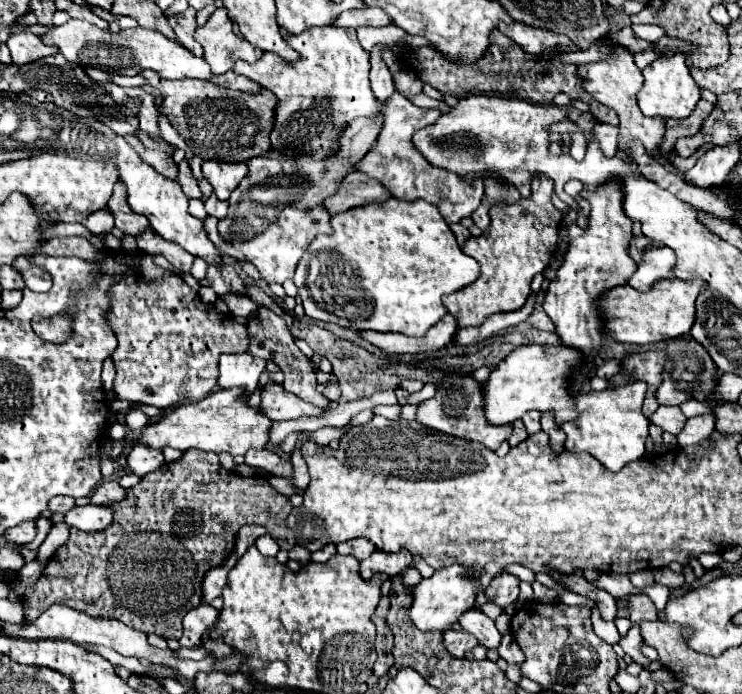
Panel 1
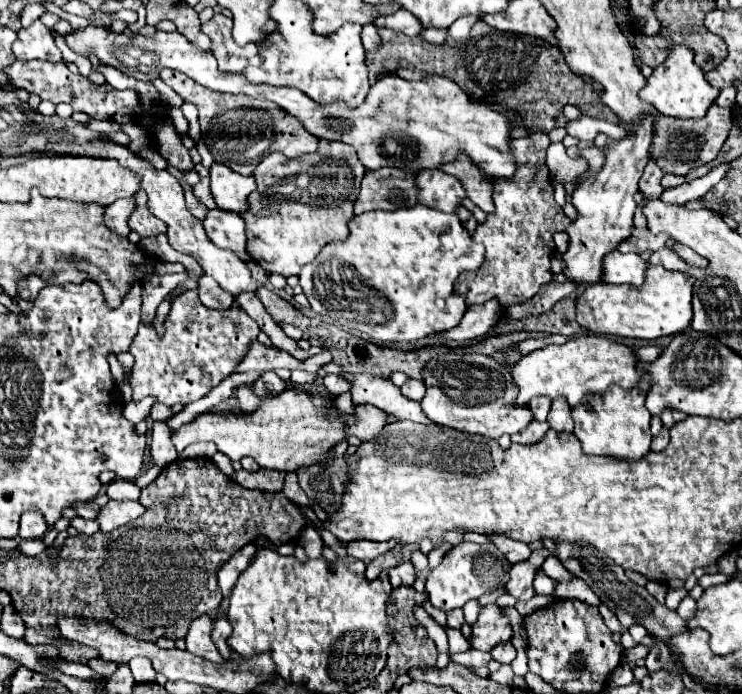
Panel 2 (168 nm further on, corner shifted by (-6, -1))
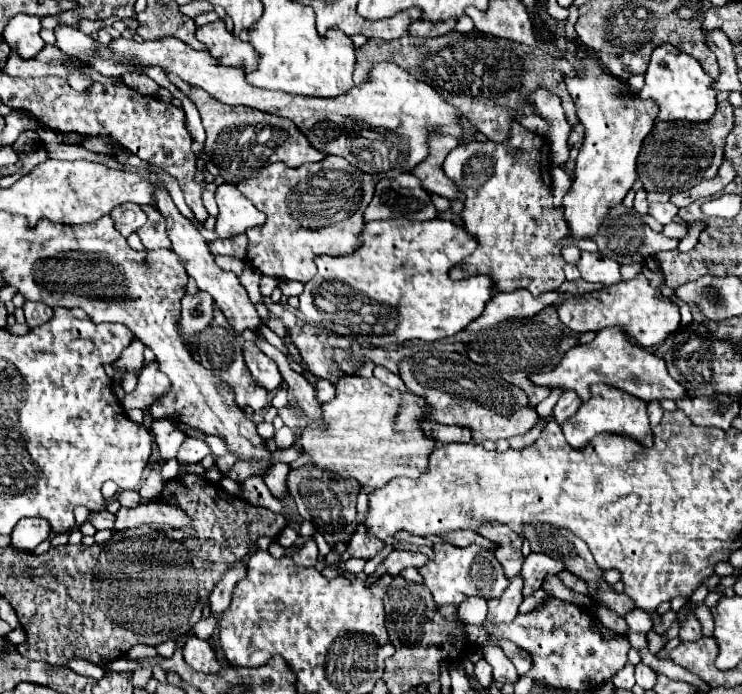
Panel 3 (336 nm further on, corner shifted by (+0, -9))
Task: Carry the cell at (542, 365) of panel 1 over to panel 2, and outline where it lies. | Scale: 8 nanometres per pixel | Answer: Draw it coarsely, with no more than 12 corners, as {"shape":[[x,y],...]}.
{"shape":[[611,337],[547,345],[513,367],[519,405],[571,407],[609,385],[633,389],[645,369]]}

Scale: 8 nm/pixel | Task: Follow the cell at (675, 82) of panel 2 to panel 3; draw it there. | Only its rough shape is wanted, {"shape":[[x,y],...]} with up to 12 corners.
{"shape":[[653,49],[641,99],[657,121],[707,121],[715,81],[687,53]]}

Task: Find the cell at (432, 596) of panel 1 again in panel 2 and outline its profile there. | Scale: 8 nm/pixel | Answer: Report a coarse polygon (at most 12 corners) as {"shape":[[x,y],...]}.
{"shape":[[493,543],[455,545],[427,577],[433,607],[451,611],[505,587]]}

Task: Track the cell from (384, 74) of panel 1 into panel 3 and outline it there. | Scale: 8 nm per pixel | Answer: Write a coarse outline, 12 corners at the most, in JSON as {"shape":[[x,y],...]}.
{"shape":[[337,155],[237,185],[267,215],[249,265],[309,281],[347,255],[373,177]]}

